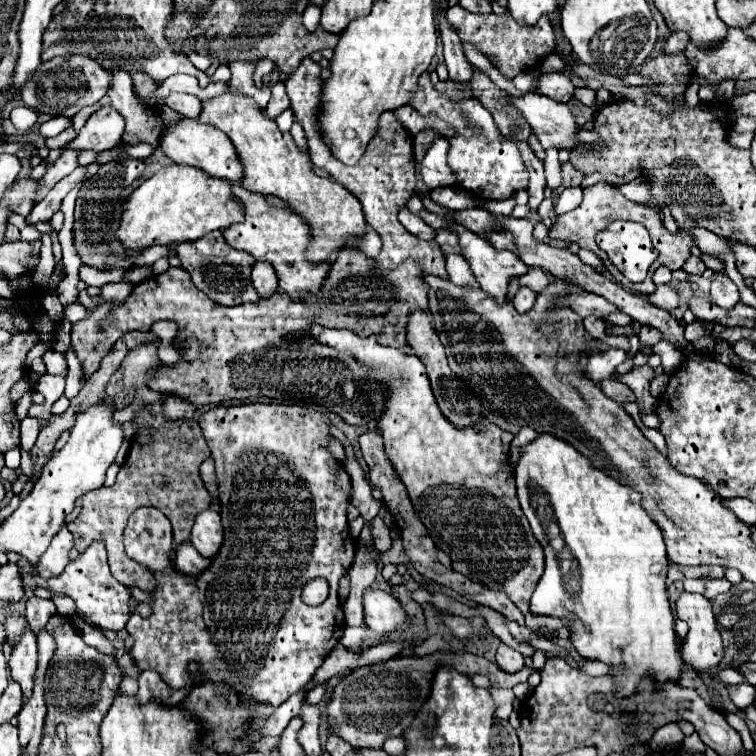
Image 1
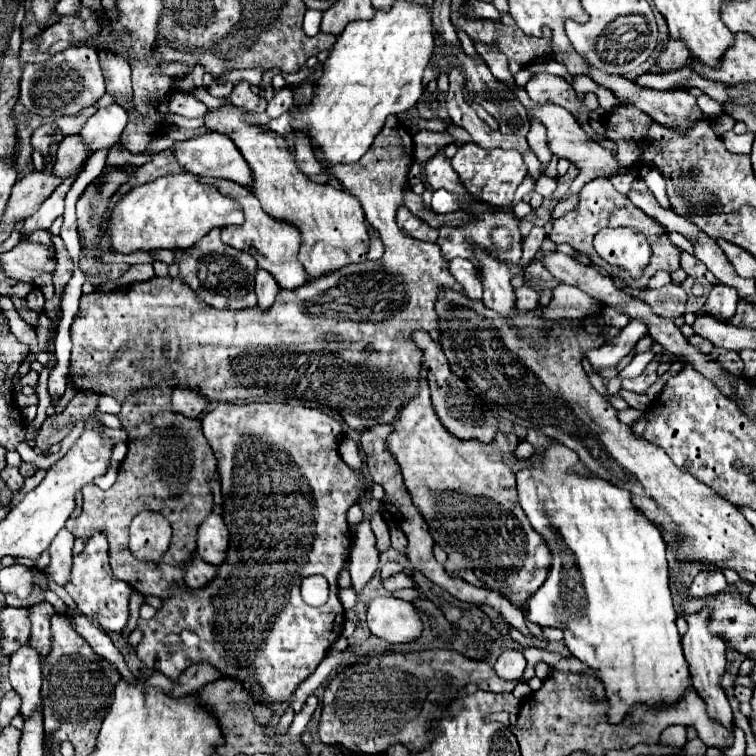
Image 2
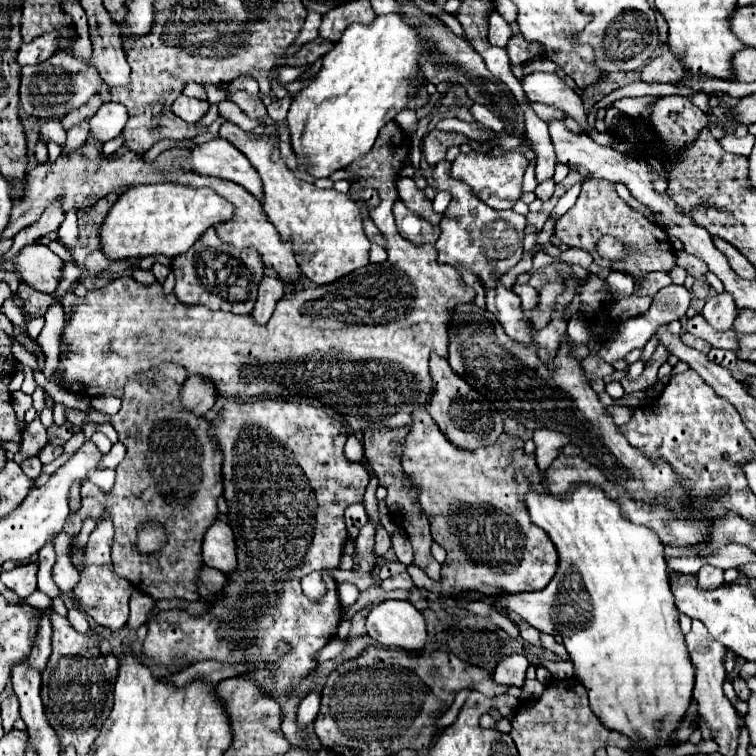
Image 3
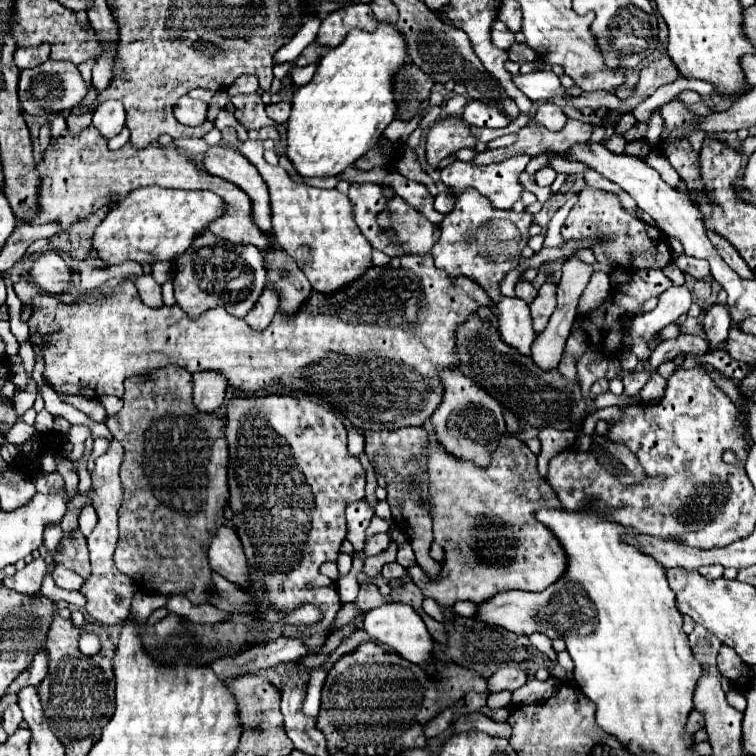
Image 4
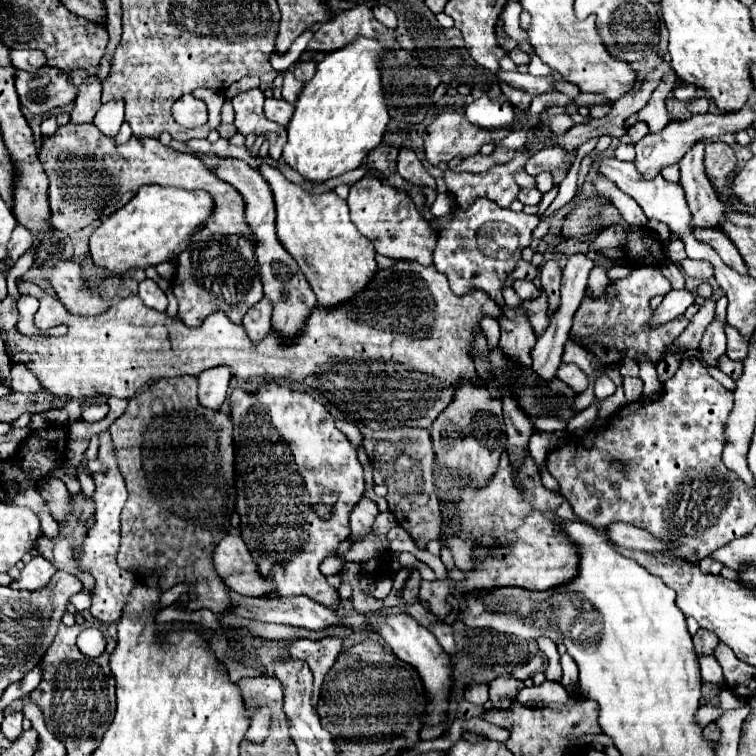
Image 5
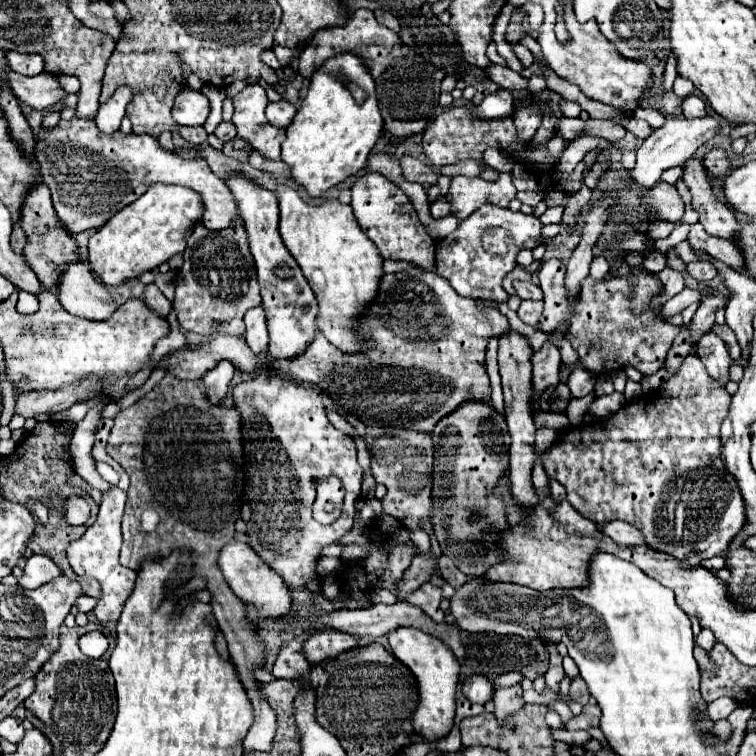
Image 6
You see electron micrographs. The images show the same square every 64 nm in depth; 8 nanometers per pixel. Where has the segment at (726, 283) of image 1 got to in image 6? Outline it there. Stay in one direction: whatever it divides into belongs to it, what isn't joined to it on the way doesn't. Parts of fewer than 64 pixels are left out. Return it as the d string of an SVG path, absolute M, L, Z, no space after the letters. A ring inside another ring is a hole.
M710 330L700 338L700 344L696 344L696 354L708 368L708 374L720 380L720 386L724 386L728 382L728 366L732 364L724 340Z

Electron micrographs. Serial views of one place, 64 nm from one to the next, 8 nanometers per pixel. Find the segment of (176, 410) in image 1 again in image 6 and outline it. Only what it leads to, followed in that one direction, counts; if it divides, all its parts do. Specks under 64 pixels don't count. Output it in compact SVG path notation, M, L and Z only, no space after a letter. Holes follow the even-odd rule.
M220 362L216 368L208 370L202 376L202 382L206 388L206 398L212 406L218 406L222 402L222 396L226 396L232 374L234 374L234 366L228 362Z

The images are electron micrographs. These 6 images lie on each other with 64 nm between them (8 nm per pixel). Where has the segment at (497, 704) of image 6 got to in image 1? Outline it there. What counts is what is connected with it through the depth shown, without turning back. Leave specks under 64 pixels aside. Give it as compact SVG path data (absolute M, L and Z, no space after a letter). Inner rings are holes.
M500 644L498 652L496 652L496 664L500 668L504 668L506 672L516 672L524 666L524 656L518 650L510 648L508 644Z

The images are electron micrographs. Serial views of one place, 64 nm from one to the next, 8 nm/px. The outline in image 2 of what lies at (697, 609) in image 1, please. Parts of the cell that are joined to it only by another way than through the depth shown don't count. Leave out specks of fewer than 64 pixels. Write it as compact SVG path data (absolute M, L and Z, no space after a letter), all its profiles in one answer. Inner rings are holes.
M702 608L700 612L694 612L694 614L684 612L684 618L688 622L688 632L682 636L682 648L684 648L684 658L686 658L690 674L692 674L692 684L696 688L696 692L704 698L704 702L708 706L708 714L714 720L728 724L728 728L730 728L734 716L732 716L730 702L720 686L724 666L726 666L726 644L724 644L724 640L720 640L720 636L710 632L710 608Z

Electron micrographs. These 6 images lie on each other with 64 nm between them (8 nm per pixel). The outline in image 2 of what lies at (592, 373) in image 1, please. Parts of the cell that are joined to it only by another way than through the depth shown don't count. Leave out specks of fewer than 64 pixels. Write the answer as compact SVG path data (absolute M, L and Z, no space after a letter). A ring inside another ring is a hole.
M630 320L630 324L620 332L620 336L612 338L608 344L590 350L586 356L594 370L606 370L616 368L618 362L636 346L636 342L648 334L648 328L640 320Z

